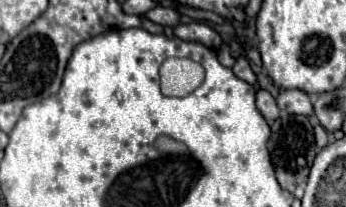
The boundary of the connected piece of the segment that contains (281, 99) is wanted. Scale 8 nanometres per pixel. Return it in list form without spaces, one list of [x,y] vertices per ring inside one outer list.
[[[281,90],[277,96],[277,106],[287,114],[303,114],[303,116],[313,114],[309,96],[301,90]]]

